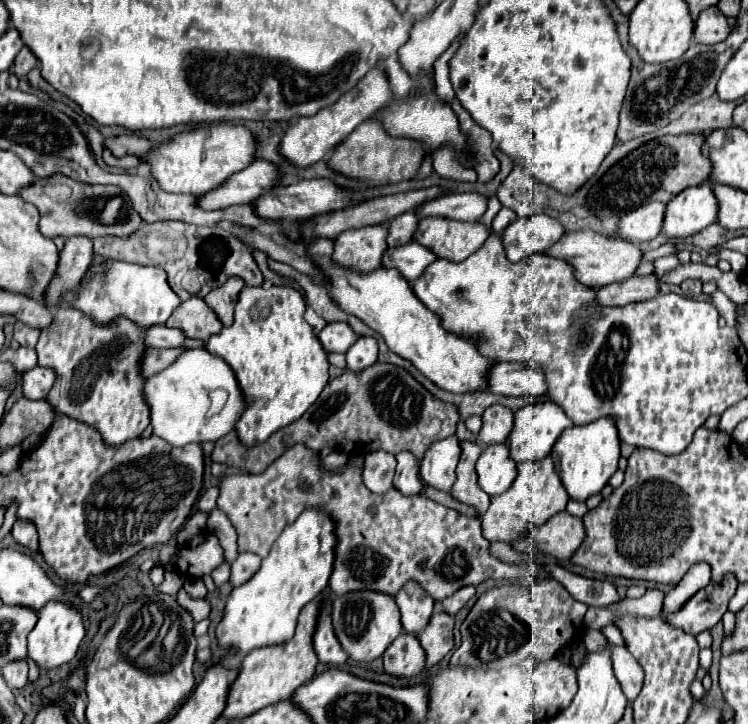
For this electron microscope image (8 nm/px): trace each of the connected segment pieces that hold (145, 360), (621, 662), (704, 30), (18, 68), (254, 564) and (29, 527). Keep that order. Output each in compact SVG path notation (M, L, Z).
M146 349L142 355L140 371L142 377L150 377L162 369L166 369L170 363L176 361L176 357L182 353L182 349Z
M614 647L612 663L614 663L614 675L616 675L618 683L622 685L626 699L634 701L644 683L642 667L636 663L636 659L624 647Z
M708 7L702 11L696 27L694 27L694 37L702 45L714 45L722 43L726 37L730 37L732 25L728 19L718 11L718 7Z
M22 47L22 51L20 51L18 57L14 59L14 75L16 75L18 79L26 77L26 73L28 73L36 63L38 63L38 61L36 61L36 57L30 53L30 49Z
M240 553L236 557L236 561L230 565L230 579L228 579L228 583L232 587L238 587L238 585L246 583L258 571L260 561L262 561L262 557L254 555L254 553Z
M16 521L12 527L12 537L16 545L28 547L30 551L38 551L38 533L32 523L26 521Z

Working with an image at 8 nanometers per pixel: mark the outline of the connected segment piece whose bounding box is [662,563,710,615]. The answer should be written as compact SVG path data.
M698 563L690 567L690 571L684 575L684 579L664 595L664 611L662 615L668 615L670 611L678 611L686 599L690 599L694 593L698 593L702 587L710 583L710 567L706 563Z

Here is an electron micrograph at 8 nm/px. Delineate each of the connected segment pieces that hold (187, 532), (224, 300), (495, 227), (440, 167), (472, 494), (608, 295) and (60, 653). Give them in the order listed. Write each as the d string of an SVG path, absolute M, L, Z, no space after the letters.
M194 513L178 531L176 535L176 541L178 545L184 545L188 539L192 539L194 535L202 533L206 529L206 513Z
M230 277L222 287L210 291L204 297L206 305L216 313L216 317L222 321L224 327L230 327L234 321L232 311L234 311L234 305L236 305L236 299L238 299L238 293L242 291L242 287L244 287L242 279Z
M502 207L500 211L498 211L498 215L494 217L494 221L492 221L492 231L496 231L496 233L502 233L512 221L516 219L516 215L510 211L510 209L506 209L506 207Z
M450 149L436 151L432 155L432 165L434 165L434 171L444 179L454 179L454 181L464 181L464 183L476 181L476 171L462 167L458 163L454 151L450 151Z
M468 441L462 443L462 457L456 467L456 481L450 489L450 495L464 505L474 507L478 517L482 517L490 505L490 497L480 489L478 475L474 469L480 453L482 453L482 449L478 443L468 443Z
M654 275L630 277L620 283L610 283L596 293L596 303L602 307L624 307L626 303L638 303L654 299L658 295L658 279Z
M50 601L42 607L38 613L38 623L28 635L28 657L36 661L40 669L54 669L60 667L76 657L78 645L84 639L84 627L82 627L82 615L62 603Z

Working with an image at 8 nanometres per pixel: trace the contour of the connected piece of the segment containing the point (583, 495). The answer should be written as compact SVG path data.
M602 417L594 423L582 427L570 427L562 431L562 435L552 447L552 459L556 461L560 481L568 491L570 499L586 501L588 497L600 493L608 483L608 479L618 471L620 439L618 439L618 429L614 419Z

